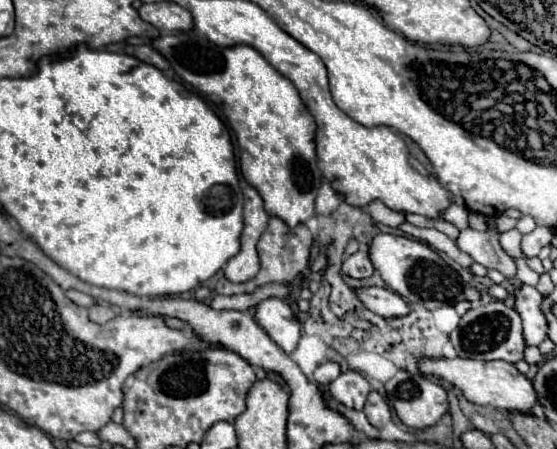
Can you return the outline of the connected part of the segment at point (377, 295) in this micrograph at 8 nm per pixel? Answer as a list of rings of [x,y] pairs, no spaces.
[[[357,287],[357,299],[373,313],[381,317],[401,317],[409,313],[409,305],[393,291],[383,287]]]

